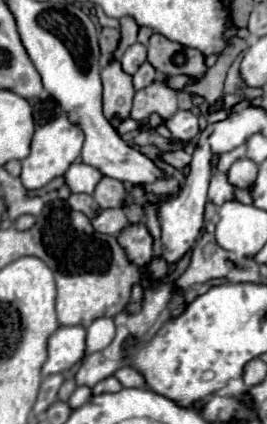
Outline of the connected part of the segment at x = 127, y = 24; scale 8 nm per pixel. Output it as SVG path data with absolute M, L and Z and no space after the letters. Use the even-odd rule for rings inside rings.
M122 17L120 19L120 27L122 27L122 41L120 41L120 47L118 51L114 53L114 59L120 59L120 55L136 43L136 35L138 35L138 23L132 19L132 17Z

